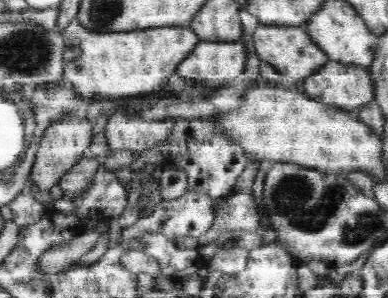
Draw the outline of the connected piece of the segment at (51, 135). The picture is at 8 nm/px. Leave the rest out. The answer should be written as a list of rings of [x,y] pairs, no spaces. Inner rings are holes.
[[[64,118],[60,122],[52,123],[44,132],[40,140],[40,148],[37,149],[35,162],[31,168],[29,180],[44,191],[56,193],[58,191],[59,178],[64,176],[65,171],[72,168],[79,161],[80,154],[88,154],[88,144],[92,139],[92,124],[82,118]]]

